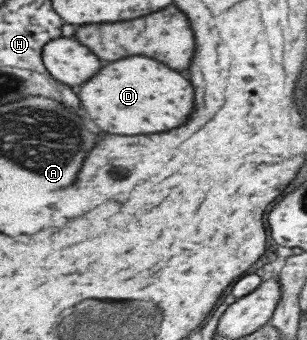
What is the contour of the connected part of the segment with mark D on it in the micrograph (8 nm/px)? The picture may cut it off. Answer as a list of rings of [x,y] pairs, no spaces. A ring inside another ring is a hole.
[[[129,56],[111,62],[97,78],[81,88],[81,100],[105,132],[137,136],[169,132],[187,124],[195,110],[195,88],[189,78],[147,56]]]

